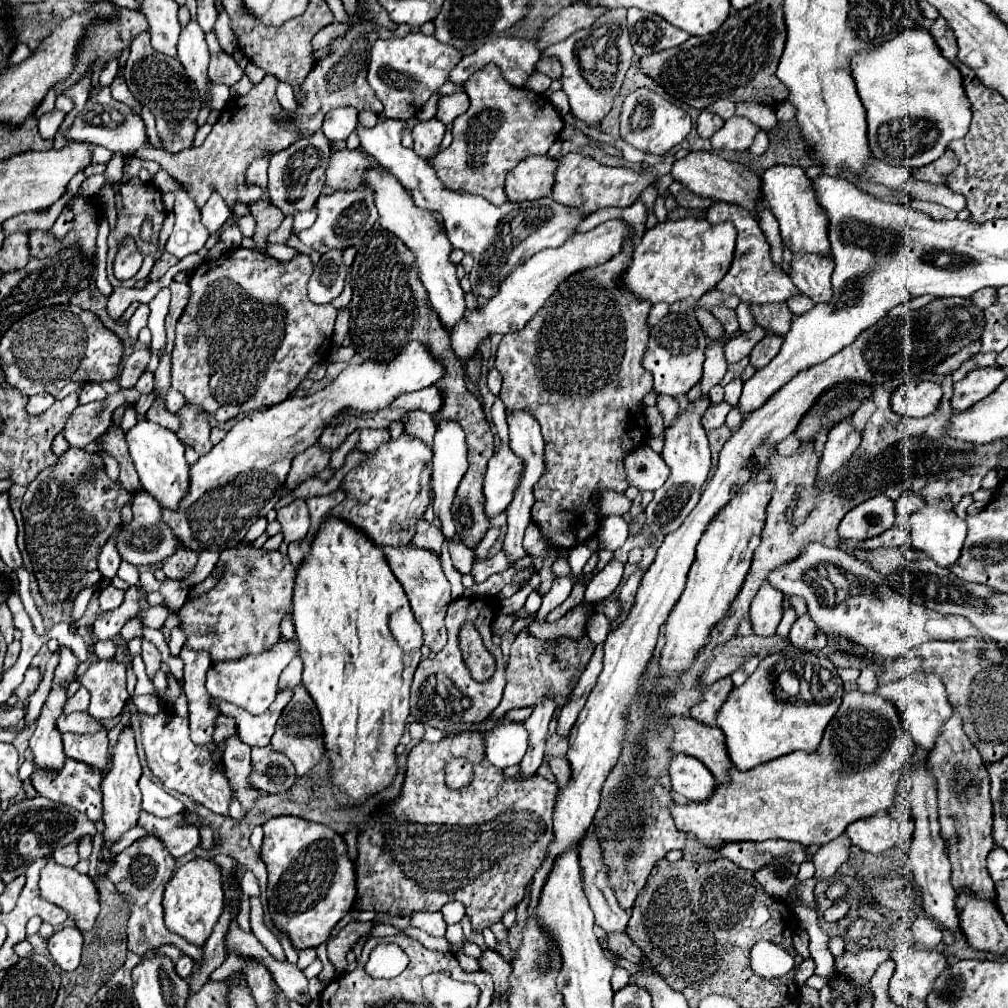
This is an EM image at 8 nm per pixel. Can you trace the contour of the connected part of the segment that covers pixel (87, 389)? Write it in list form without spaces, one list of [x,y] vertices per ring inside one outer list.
[[[86,382],[84,388],[82,388],[82,392],[80,392],[80,396],[78,396],[78,402],[82,406],[82,404],[90,404],[90,402],[96,402],[96,400],[102,400],[102,398],[106,398],[104,388],[100,384]]]

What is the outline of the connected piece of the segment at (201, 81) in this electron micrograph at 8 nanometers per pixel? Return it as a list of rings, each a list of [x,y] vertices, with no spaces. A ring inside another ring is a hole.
[[[190,20],[190,24],[186,28],[182,28],[180,32],[180,42],[178,42],[178,60],[182,62],[186,76],[196,84],[198,92],[200,92],[200,102],[202,106],[208,106],[210,114],[208,114],[208,124],[214,126],[218,122],[220,112],[214,110],[208,104],[208,60],[210,60],[210,52],[204,40],[204,32],[202,28],[198,28],[196,20]]]

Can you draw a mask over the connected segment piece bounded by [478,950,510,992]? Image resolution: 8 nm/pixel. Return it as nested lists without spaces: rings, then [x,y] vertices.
[[[484,950],[478,962],[480,968],[494,978],[496,992],[506,992],[506,976],[510,976],[510,964],[506,964],[506,960],[494,950]]]

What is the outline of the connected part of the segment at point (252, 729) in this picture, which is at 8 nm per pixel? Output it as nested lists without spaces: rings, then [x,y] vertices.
[[[284,690],[284,692],[278,692],[274,704],[260,716],[254,716],[250,712],[246,712],[244,708],[238,708],[230,702],[224,702],[224,700],[218,700],[218,698],[212,698],[210,702],[222,712],[222,714],[228,714],[228,716],[234,716],[238,720],[238,736],[244,744],[248,744],[250,748],[254,746],[268,746],[270,744],[270,738],[274,734],[274,726],[276,726],[276,720],[278,716],[282,714],[284,706],[288,704],[290,700],[290,694],[292,690]]]

